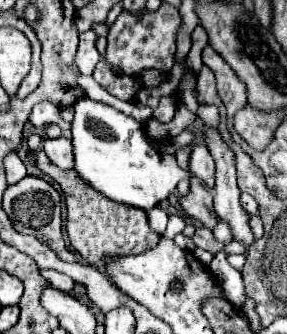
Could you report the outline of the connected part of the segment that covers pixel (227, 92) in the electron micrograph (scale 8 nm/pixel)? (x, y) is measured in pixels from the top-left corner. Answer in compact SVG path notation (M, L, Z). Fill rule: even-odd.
M211 46L203 48L203 64L215 72L219 96L227 106L227 129L233 134L235 142L243 144L243 138L233 128L233 117L247 100L247 88L243 80L231 70L231 66L221 58L221 54L215 52Z

